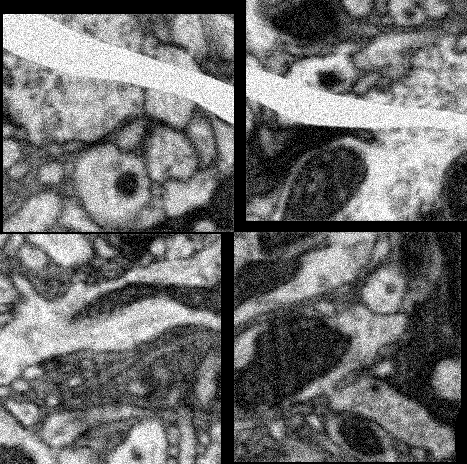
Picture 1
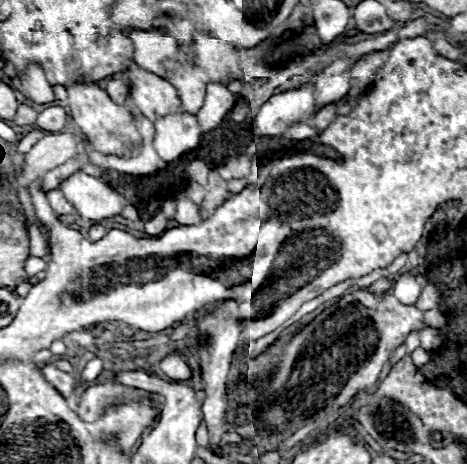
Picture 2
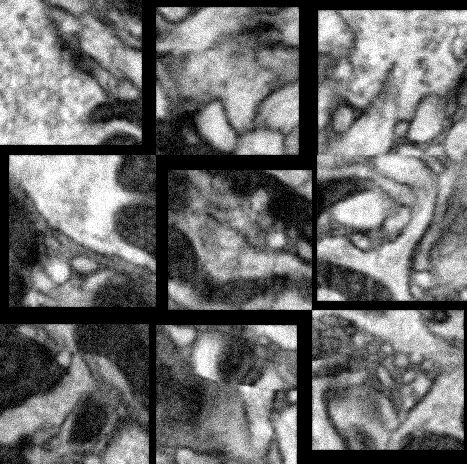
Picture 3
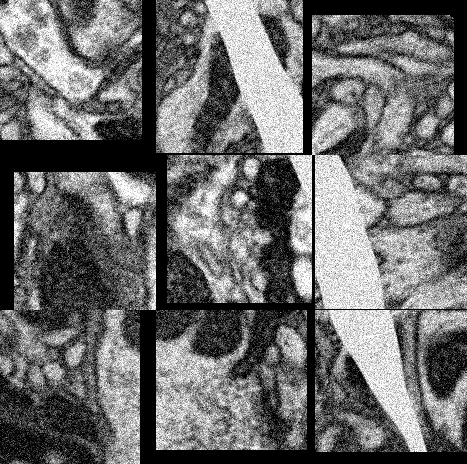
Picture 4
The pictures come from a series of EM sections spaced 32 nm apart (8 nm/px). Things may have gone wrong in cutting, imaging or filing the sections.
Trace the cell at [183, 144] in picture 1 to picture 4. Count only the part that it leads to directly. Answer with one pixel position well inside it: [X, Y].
[415, 205]

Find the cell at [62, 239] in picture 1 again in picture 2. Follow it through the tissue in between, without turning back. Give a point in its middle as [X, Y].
[88, 196]

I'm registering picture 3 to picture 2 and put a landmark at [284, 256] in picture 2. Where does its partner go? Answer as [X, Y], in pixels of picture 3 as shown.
[183, 248]

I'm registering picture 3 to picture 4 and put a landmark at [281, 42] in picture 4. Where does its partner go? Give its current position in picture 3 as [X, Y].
[384, 290]

